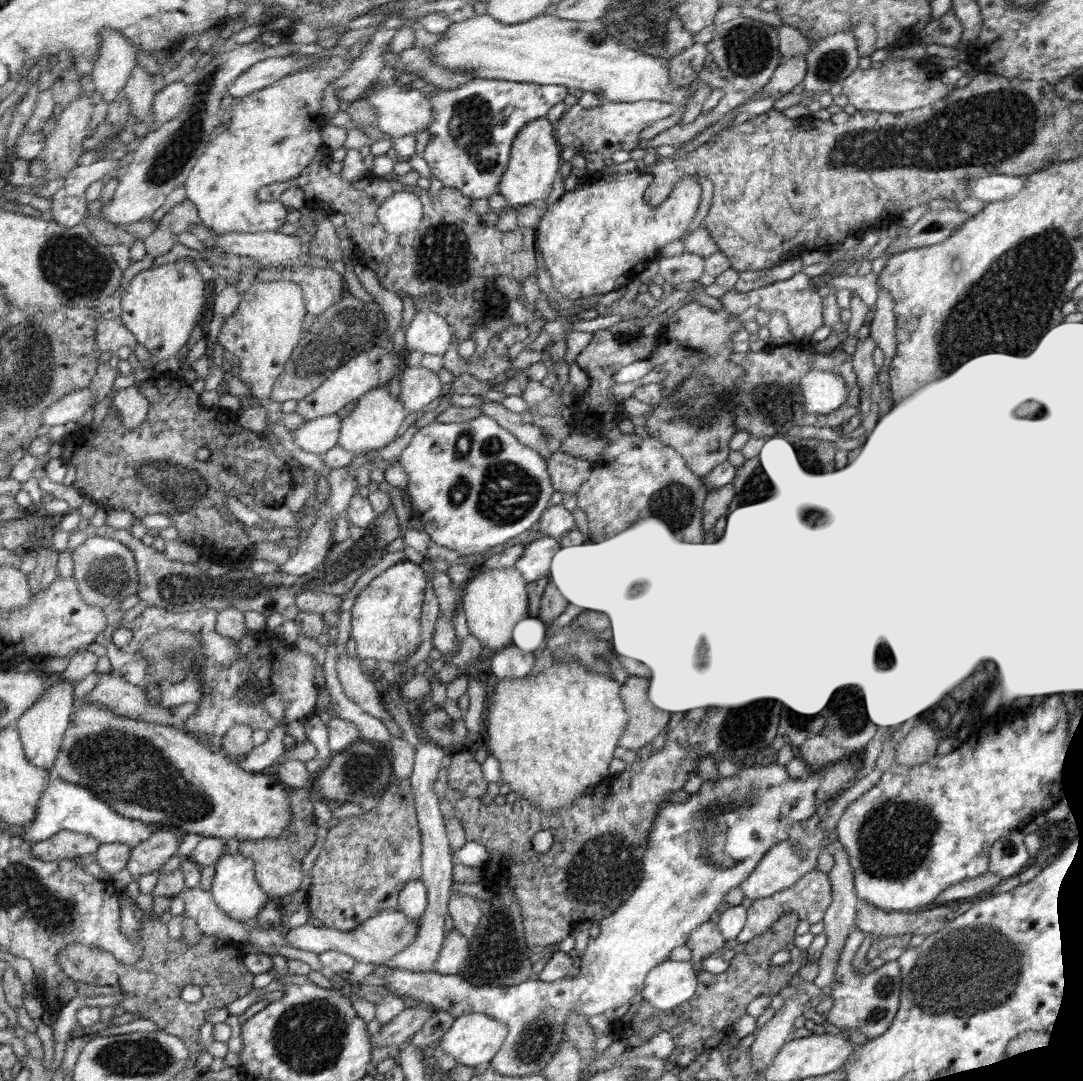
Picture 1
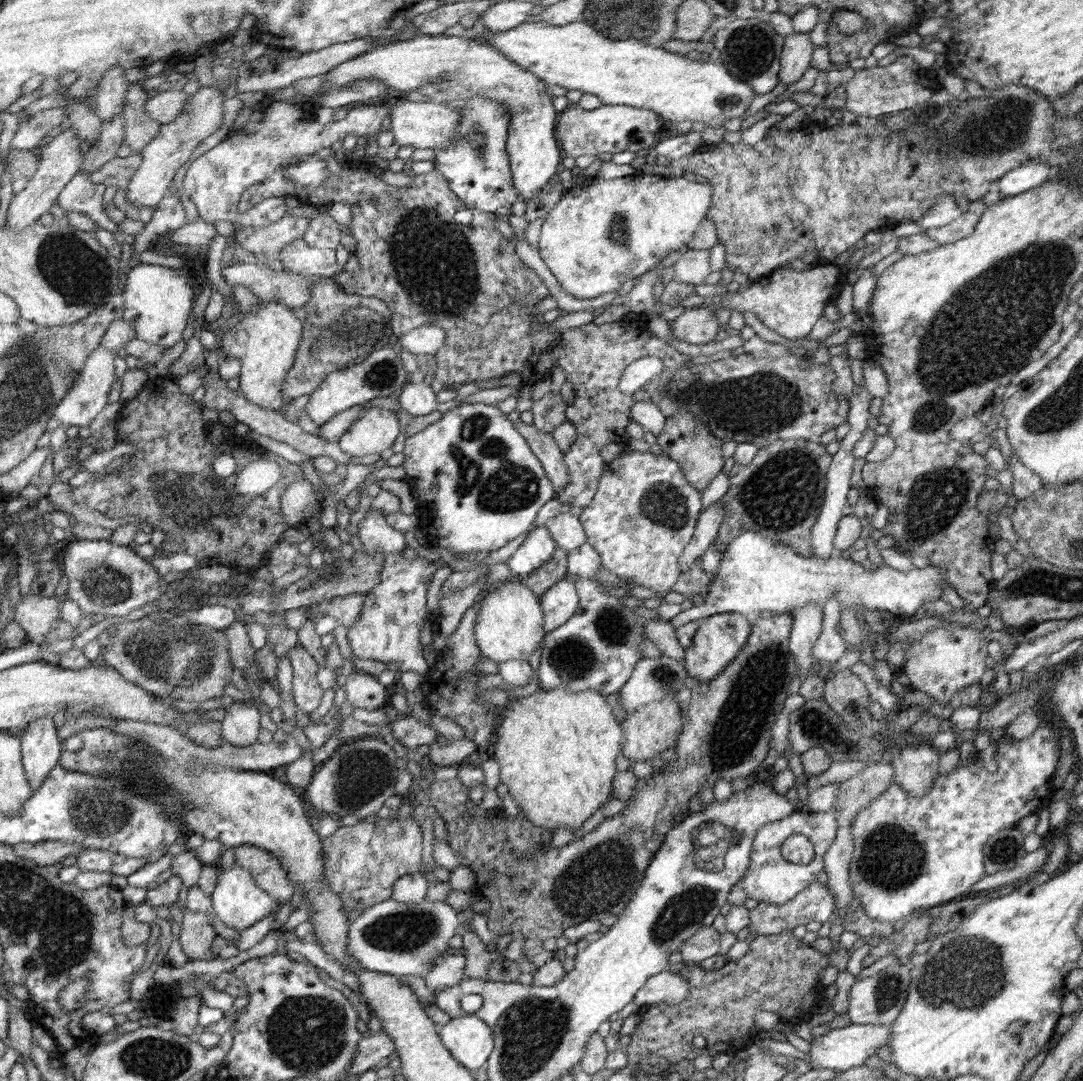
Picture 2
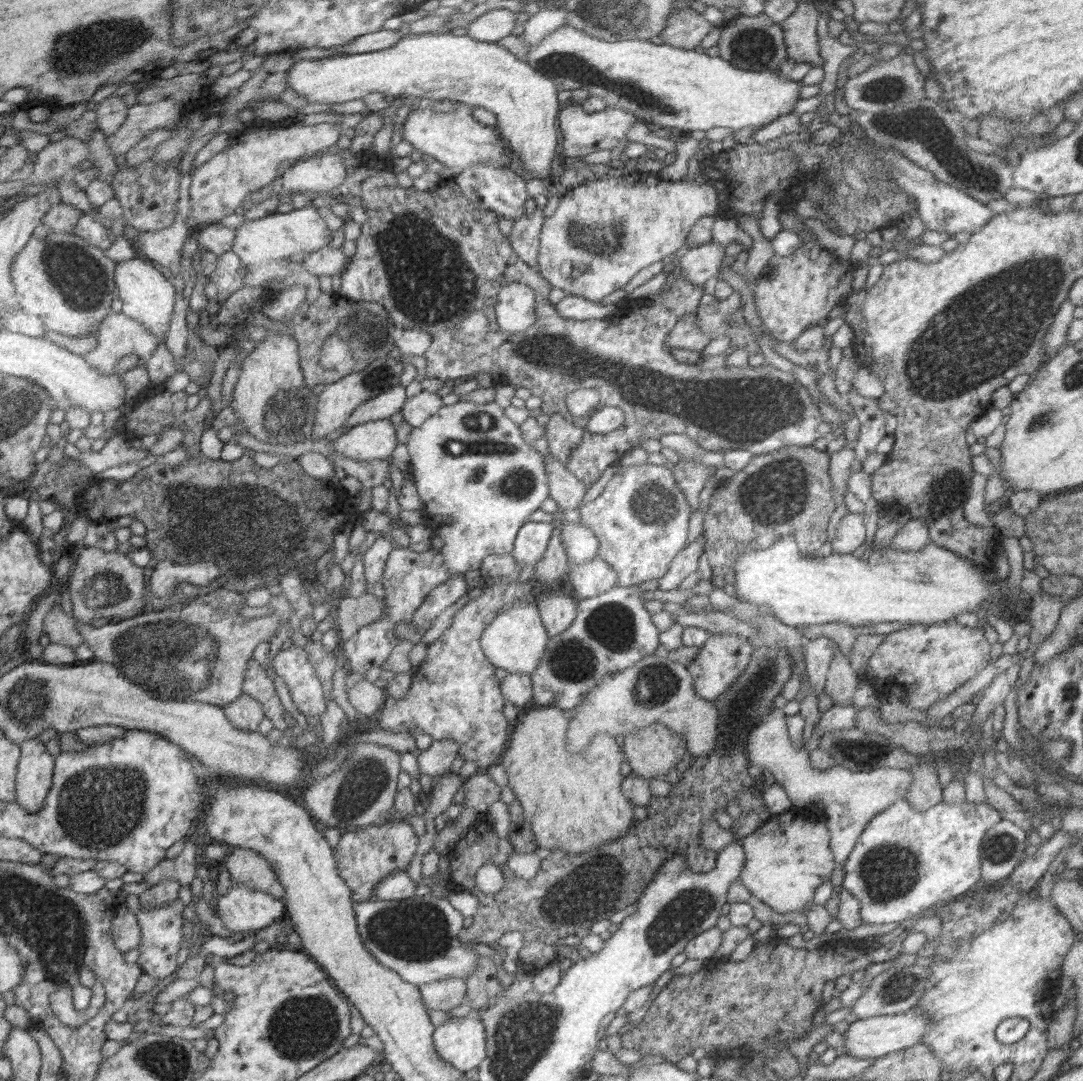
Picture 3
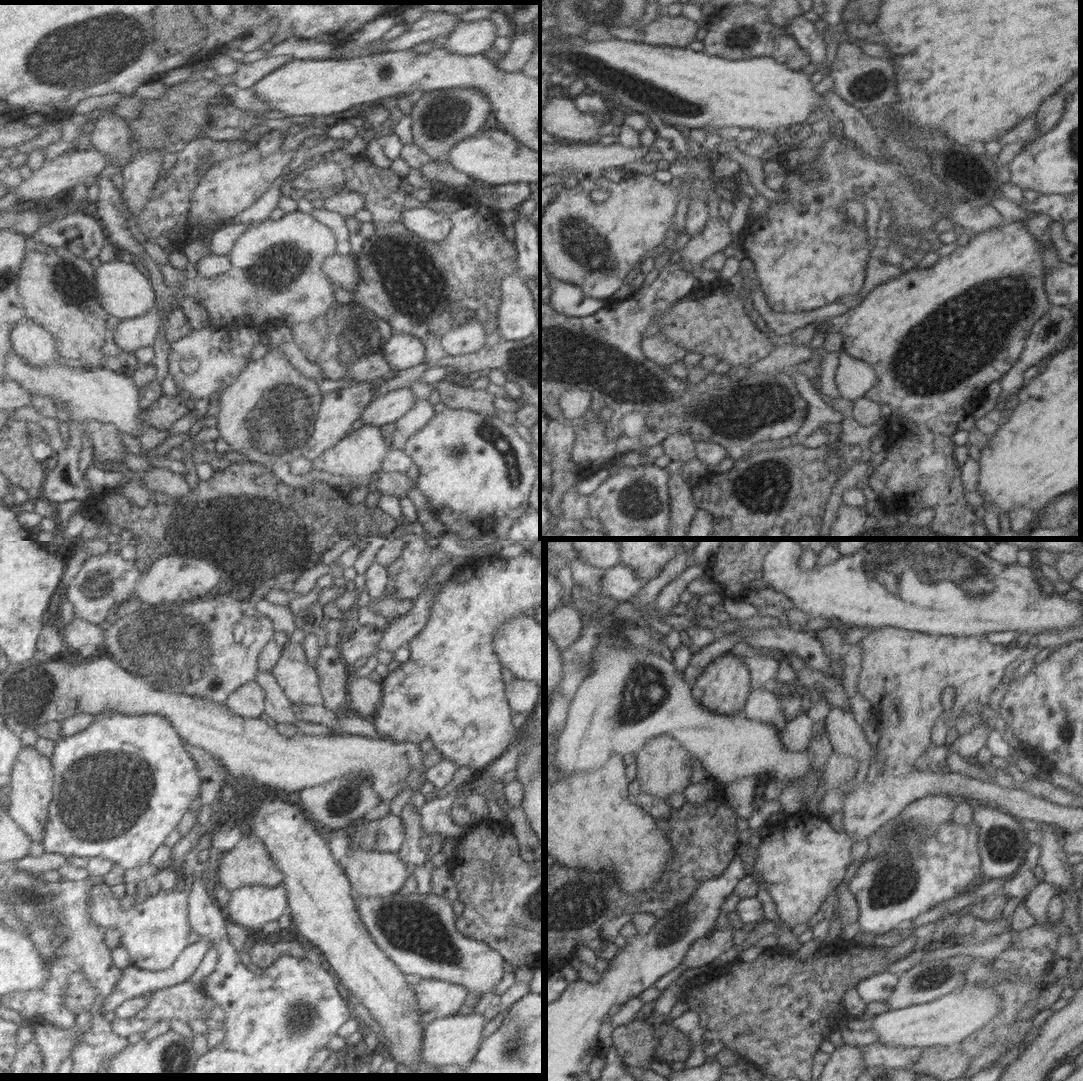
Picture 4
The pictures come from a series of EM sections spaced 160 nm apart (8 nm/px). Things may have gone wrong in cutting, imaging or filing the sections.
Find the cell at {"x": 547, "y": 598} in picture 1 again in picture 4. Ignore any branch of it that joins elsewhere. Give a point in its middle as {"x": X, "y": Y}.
{"x": 564, "y": 626}

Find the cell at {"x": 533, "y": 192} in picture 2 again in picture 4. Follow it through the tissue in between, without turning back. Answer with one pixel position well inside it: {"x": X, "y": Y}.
{"x": 332, "y": 86}

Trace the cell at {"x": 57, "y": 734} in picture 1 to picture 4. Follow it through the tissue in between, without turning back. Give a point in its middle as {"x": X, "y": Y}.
{"x": 32, "y": 782}

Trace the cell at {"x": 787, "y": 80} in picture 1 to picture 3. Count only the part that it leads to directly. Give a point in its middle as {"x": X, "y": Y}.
{"x": 800, "y": 38}

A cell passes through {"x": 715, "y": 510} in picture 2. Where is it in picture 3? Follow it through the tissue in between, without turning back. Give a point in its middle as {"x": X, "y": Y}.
{"x": 684, "y": 567}

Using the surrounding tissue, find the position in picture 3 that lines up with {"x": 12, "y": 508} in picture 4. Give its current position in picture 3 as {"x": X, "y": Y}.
{"x": 16, "y": 504}

